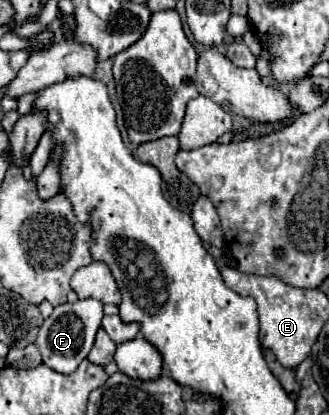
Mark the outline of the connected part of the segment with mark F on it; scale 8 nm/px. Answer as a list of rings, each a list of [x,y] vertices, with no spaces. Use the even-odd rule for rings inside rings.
[[[84,299],[84,301],[76,301],[76,303],[64,303],[54,307],[54,313],[44,321],[44,325],[40,327],[40,333],[36,337],[36,345],[42,353],[42,361],[44,365],[48,365],[50,369],[70,375],[78,369],[78,365],[88,357],[96,333],[100,329],[100,321],[102,321],[104,313],[102,313],[102,303],[96,299]]]

